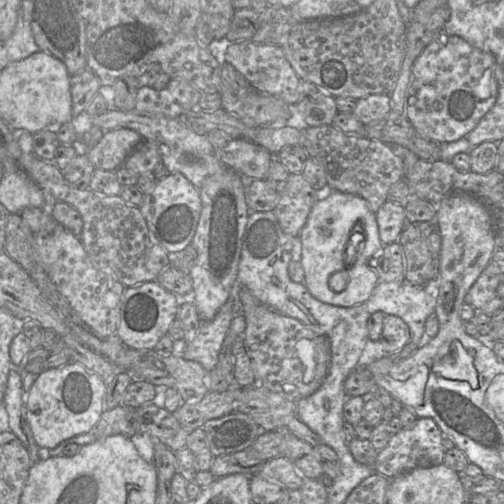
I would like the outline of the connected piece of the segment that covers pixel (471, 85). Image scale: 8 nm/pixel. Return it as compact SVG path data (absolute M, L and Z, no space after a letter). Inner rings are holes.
M442 30L413 63L405 95L405 116L419 135L436 143L466 137L496 101L495 66L493 54ZM482 77L489 80L490 96L487 98L481 98L475 92Z

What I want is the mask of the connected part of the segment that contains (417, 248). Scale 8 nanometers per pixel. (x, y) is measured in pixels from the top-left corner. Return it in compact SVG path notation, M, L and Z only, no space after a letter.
M436 219L407 223L397 242L405 256L405 281L424 287L435 278L435 268L428 245L428 236L436 230Z

